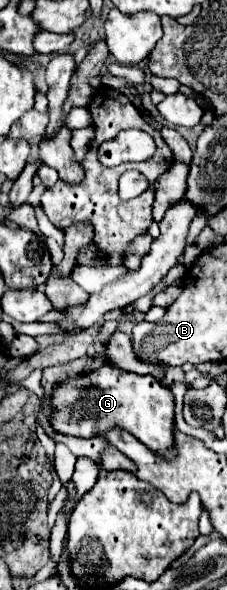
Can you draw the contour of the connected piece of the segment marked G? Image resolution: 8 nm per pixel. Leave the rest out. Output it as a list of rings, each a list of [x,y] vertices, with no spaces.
[[[104,364],[86,374],[74,374],[58,382],[50,398],[50,426],[66,436],[94,438],[106,436],[112,428],[128,430],[152,452],[172,458],[172,430],[174,430],[174,396],[154,376],[140,376],[126,372],[114,364]]]

